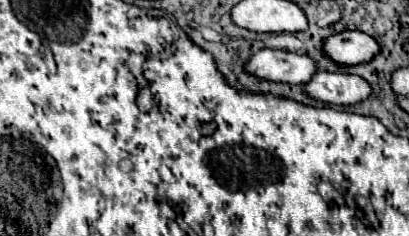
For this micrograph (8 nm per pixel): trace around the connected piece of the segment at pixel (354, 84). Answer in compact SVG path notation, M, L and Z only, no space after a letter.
M318 72L304 88L314 100L326 104L342 104L342 106L362 102L372 92L368 80L340 72Z

